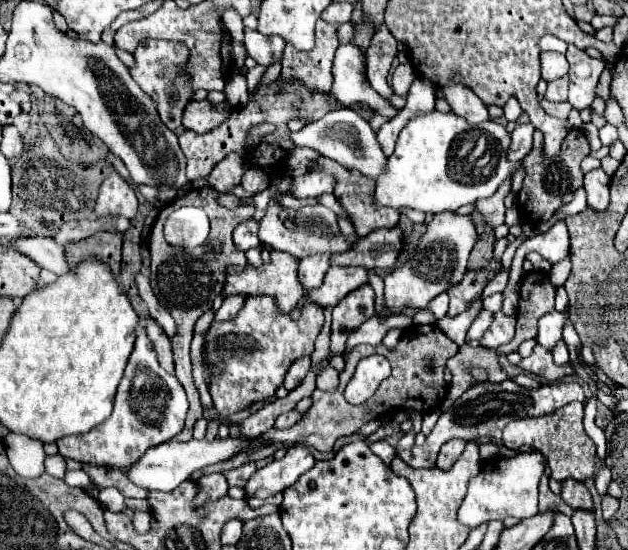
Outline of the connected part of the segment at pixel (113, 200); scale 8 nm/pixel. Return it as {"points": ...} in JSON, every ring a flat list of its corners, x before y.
{"points":[[117,170,111,172,101,184,101,190,95,202,95,214,97,216,123,214,131,220,135,218,135,212,137,212,135,190,123,180,123,176]]}

